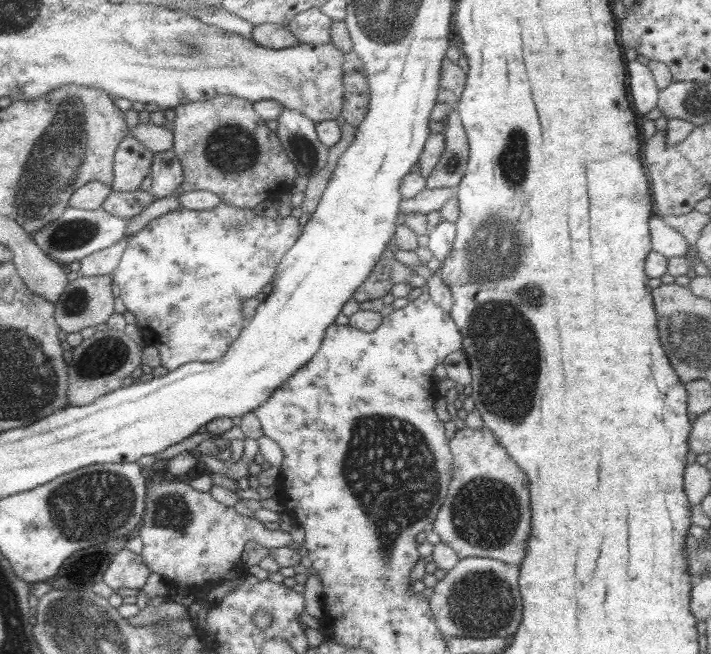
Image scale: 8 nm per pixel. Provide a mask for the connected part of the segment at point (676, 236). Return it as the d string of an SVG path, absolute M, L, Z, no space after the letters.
M653 214L649 218L649 229L652 243L651 250L659 252L666 258L684 257L688 252L689 245L684 235L666 224L663 217Z

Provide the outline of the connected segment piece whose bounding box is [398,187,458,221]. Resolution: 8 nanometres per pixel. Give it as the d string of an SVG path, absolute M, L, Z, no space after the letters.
M426 187L414 198L402 199L398 220L401 221L406 212L427 215L429 212L439 211L450 197L457 198L457 190L458 187L436 189Z

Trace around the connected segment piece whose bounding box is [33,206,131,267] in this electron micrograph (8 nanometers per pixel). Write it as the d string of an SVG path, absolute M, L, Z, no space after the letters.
M104 207L98 210L70 208L54 222L46 225L41 231L35 232L35 241L54 259L67 265L83 261L87 256L114 246L126 236L126 228L131 218L116 216Z

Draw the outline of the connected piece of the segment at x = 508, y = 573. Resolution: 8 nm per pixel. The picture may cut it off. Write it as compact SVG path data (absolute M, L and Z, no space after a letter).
M472 556L460 559L433 588L430 608L437 619L437 627L445 637L488 638L514 634L523 615L519 574L518 566L500 560Z

